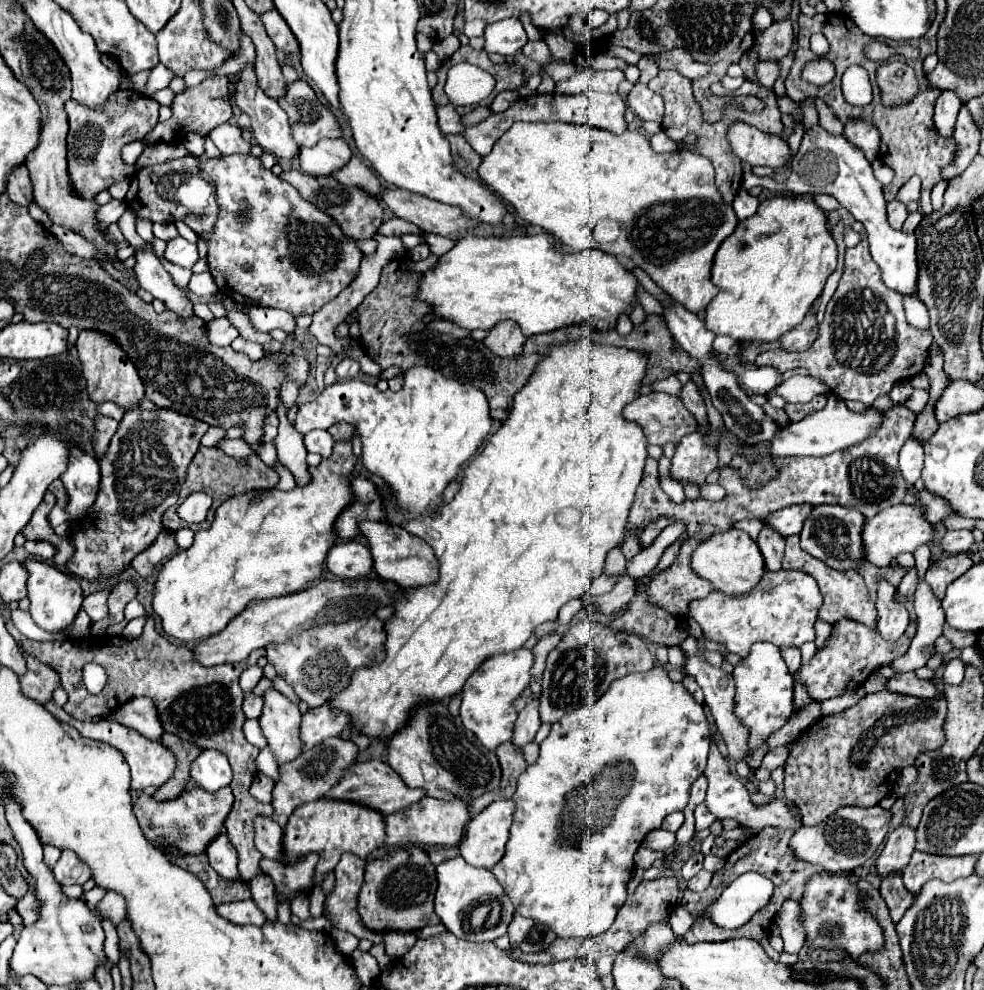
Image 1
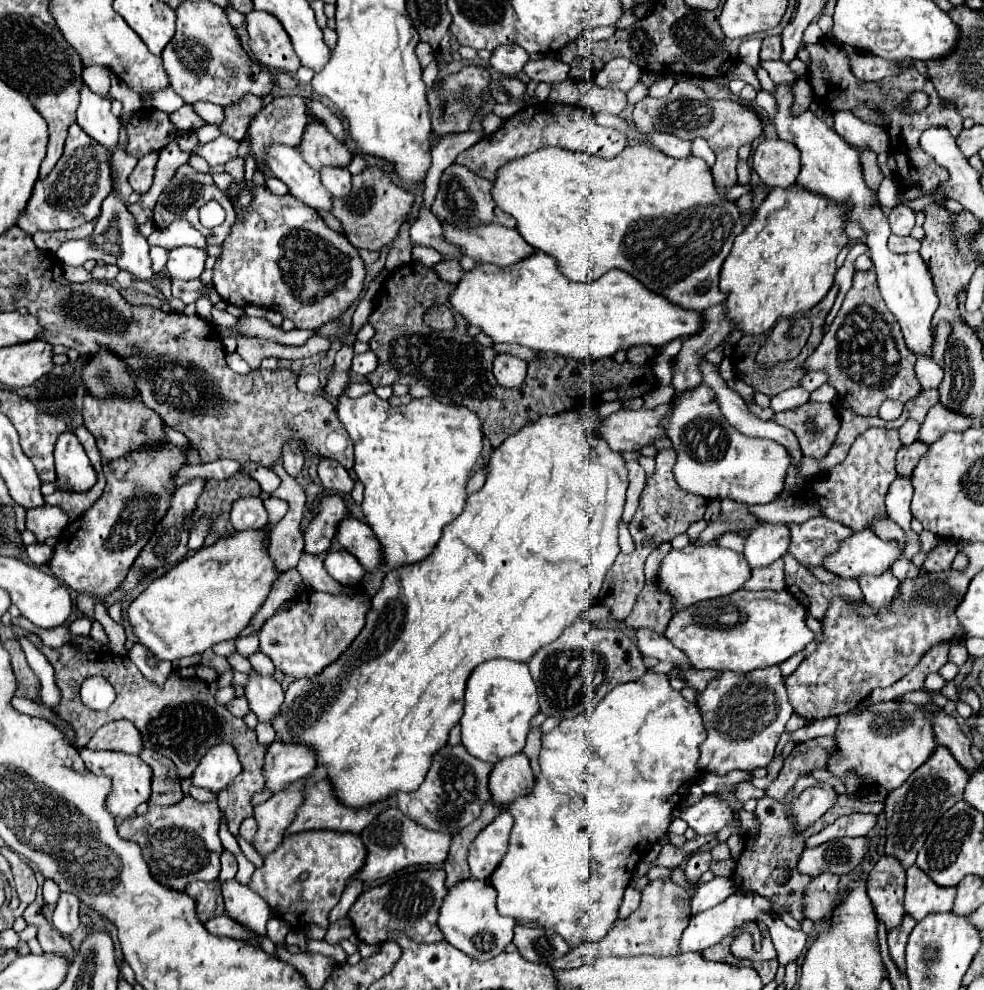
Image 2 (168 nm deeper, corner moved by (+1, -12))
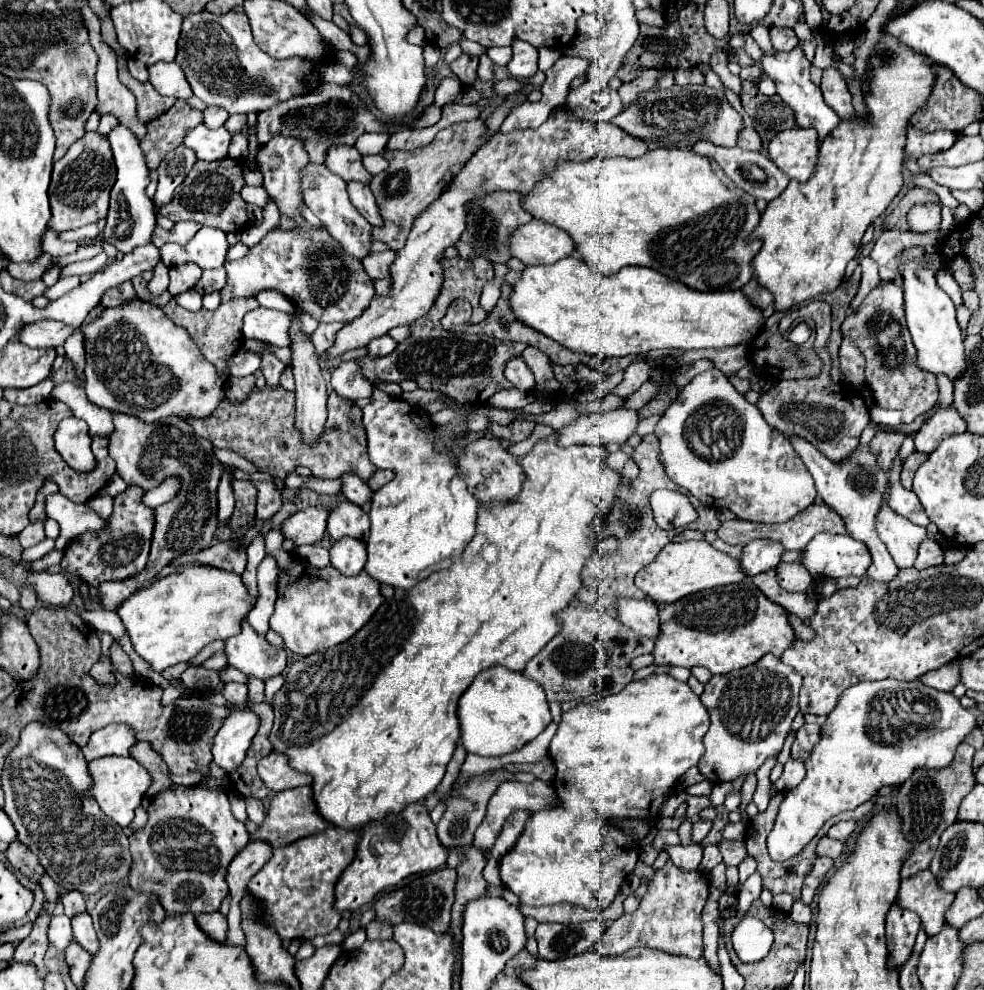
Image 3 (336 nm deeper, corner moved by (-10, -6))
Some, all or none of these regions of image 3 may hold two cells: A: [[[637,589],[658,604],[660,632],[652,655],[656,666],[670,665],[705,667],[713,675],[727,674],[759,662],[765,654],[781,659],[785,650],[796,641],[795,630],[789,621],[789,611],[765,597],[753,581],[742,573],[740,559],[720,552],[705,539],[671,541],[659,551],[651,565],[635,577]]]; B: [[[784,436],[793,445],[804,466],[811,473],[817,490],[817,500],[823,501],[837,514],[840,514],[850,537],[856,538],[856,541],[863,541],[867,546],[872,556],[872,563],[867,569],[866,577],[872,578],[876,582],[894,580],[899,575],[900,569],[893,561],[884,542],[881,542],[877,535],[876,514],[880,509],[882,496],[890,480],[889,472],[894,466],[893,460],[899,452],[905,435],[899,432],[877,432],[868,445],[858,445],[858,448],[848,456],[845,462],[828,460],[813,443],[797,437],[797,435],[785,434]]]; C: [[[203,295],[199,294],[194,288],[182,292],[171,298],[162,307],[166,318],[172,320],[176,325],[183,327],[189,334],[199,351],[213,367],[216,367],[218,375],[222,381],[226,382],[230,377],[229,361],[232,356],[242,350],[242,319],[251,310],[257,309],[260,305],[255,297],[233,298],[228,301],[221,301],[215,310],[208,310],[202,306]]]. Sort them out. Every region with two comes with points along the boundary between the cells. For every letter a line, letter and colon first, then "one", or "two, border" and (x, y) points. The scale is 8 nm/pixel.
A: two, border (747, 578), (735, 583), (695, 591), (660, 606)
B: two, border (868, 445), (868, 449), (874, 456), (876, 464), (888, 474)
C: two, border (172, 298), (180, 305), (192, 311), (203, 307)

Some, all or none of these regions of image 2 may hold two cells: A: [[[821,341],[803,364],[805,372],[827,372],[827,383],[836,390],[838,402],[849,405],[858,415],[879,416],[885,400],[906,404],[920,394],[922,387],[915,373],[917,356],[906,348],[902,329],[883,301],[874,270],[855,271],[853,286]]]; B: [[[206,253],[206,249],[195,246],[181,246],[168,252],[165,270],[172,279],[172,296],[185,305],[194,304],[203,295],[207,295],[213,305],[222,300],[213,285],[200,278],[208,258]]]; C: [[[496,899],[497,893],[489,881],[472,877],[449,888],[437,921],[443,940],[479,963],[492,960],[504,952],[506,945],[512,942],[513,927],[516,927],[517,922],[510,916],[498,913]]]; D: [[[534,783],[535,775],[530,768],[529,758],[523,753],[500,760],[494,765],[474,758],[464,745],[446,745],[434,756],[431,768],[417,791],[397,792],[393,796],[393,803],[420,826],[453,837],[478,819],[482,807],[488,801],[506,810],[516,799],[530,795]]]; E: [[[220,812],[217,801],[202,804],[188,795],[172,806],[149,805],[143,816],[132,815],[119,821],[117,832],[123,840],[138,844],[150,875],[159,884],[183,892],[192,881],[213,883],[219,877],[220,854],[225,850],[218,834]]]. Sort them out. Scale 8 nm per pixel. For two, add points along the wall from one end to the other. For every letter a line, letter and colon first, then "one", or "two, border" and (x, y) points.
A: one
B: two, border (199, 278), (185, 279), (172, 279)
C: one
D: two, border (495, 765), (488, 777), (487, 787), (491, 800)
E: one

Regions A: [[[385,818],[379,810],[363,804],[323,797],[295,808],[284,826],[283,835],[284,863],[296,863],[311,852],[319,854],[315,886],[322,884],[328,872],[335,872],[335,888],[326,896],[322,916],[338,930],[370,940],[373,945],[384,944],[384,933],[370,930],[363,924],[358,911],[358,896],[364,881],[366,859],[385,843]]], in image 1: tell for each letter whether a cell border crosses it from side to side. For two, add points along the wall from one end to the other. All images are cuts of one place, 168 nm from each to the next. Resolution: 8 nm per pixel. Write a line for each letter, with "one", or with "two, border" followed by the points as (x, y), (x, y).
A: two, border (365, 859), (354, 853), (345, 852), (340, 856), (333, 868), (334, 870)

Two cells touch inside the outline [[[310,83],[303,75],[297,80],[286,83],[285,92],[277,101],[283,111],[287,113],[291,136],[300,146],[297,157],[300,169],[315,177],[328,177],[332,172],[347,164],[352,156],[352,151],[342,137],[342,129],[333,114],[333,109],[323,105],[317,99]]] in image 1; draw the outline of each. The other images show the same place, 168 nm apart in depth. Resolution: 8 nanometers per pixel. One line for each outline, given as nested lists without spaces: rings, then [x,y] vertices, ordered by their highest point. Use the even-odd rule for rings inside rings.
[[[305,76],[286,83],[283,96],[277,99],[279,106],[287,113],[291,136],[300,147],[312,147],[318,144],[319,140],[324,138],[342,137],[342,129],[337,122],[337,118],[333,114],[333,109],[323,105],[315,96],[315,92],[311,88],[311,82]]]
[[[343,137],[324,138],[312,147],[300,147],[297,157],[300,169],[315,177],[328,177],[352,156],[350,146]]]

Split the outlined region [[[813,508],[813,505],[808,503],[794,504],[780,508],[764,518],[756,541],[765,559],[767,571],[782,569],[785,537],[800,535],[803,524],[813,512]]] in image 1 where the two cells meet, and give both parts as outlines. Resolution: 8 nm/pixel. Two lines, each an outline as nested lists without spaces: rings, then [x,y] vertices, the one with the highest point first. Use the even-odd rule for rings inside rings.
[[[808,503],[785,506],[764,518],[763,522],[784,537],[794,534],[800,535],[803,524],[813,512],[813,508],[813,505]]]
[[[762,523],[760,534],[756,537],[758,547],[763,558],[767,571],[782,569],[782,558],[785,549],[785,537],[773,530],[767,523]]]

